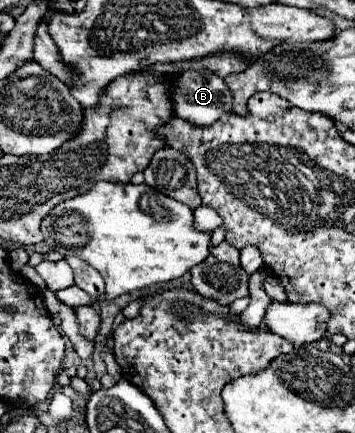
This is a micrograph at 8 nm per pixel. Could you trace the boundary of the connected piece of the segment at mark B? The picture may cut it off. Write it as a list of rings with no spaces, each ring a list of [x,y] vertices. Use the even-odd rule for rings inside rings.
[[[186,72],[172,80],[176,116],[196,126],[214,124],[222,112],[232,110],[232,96],[226,82],[214,74]]]

